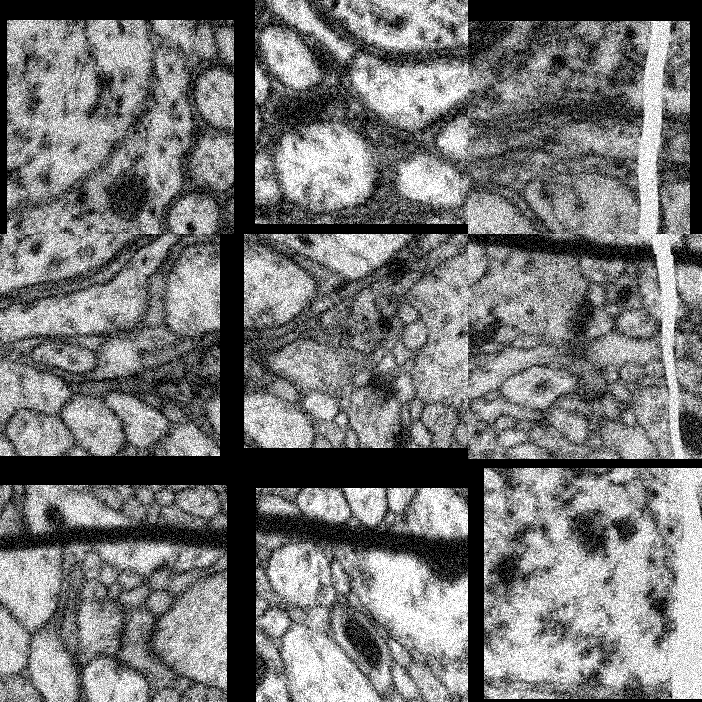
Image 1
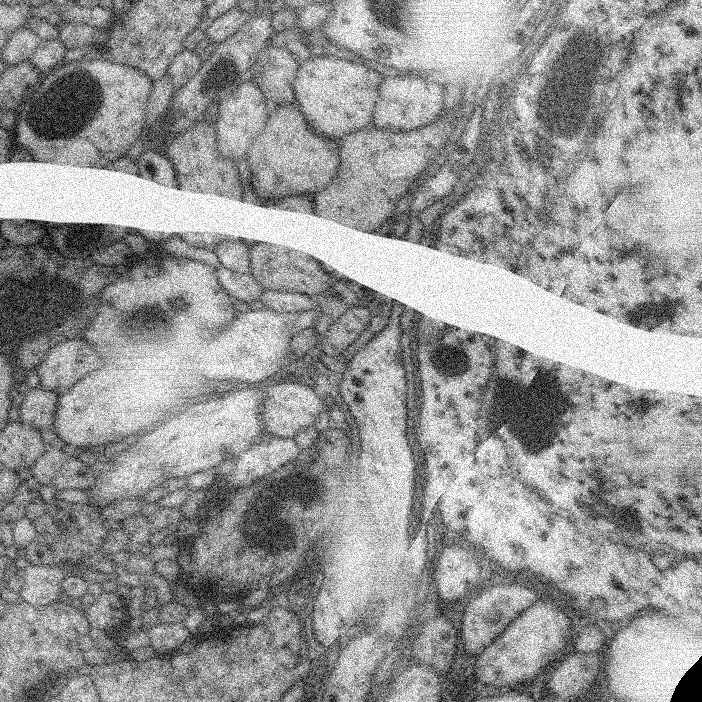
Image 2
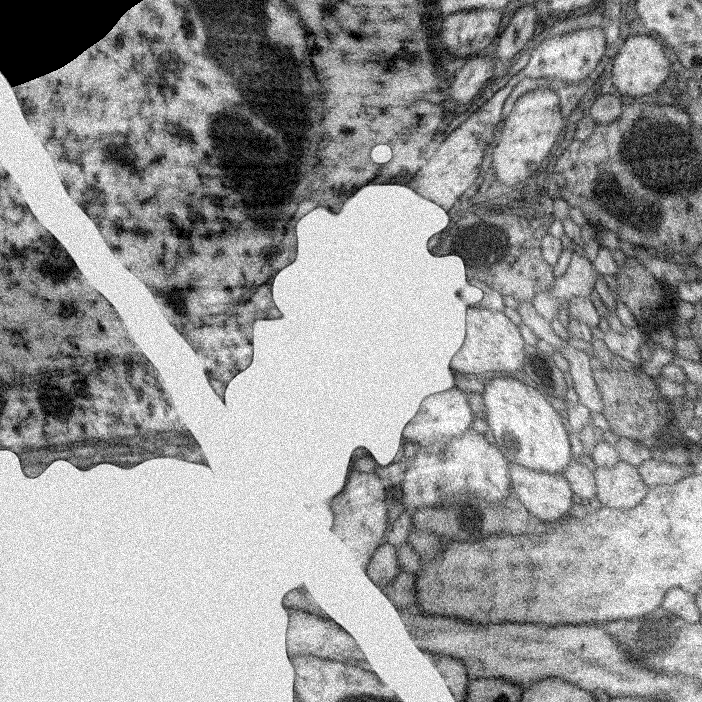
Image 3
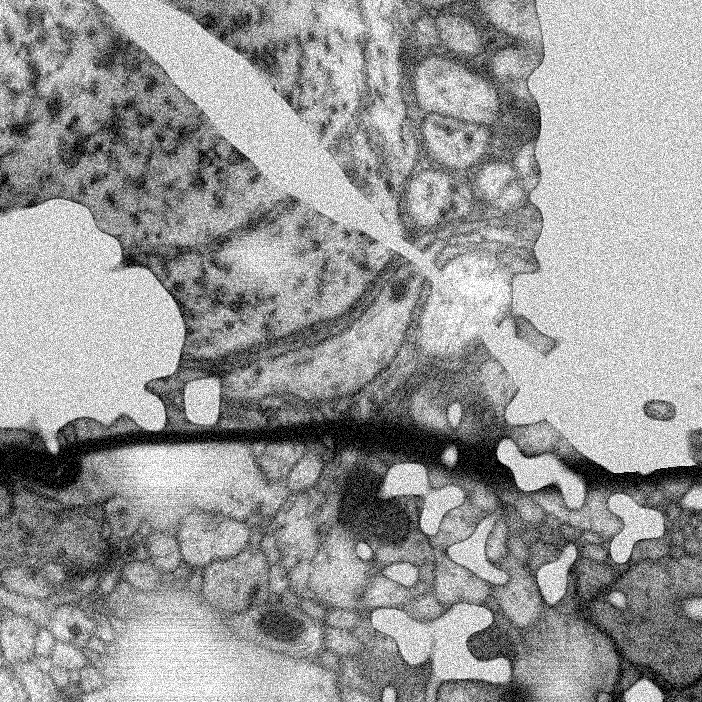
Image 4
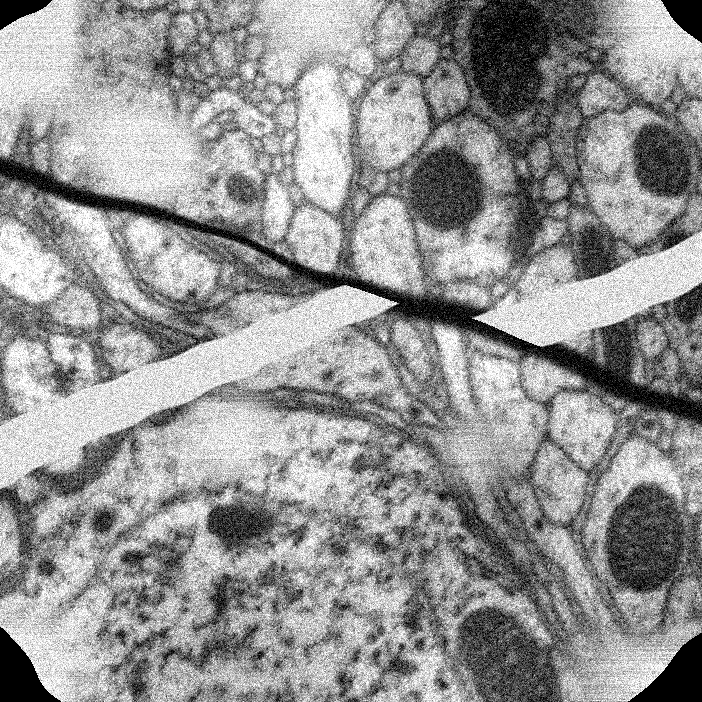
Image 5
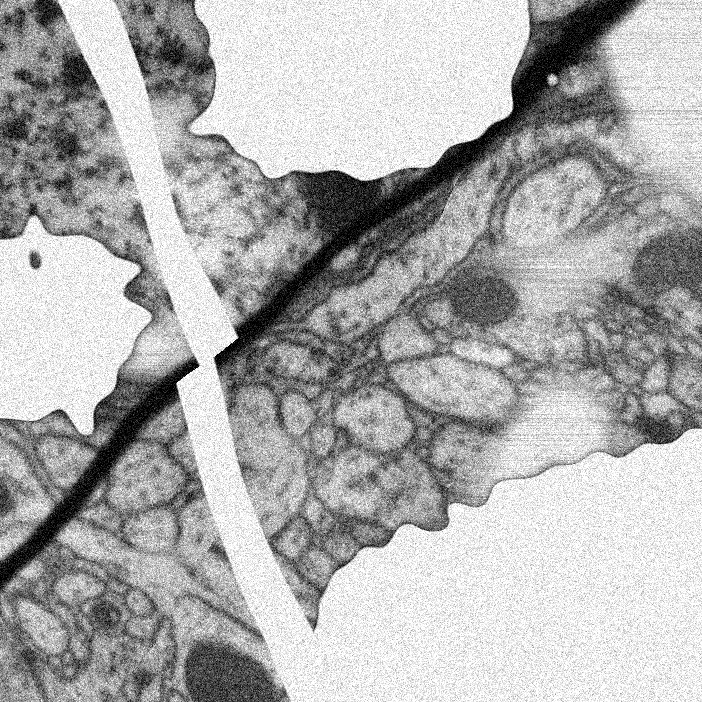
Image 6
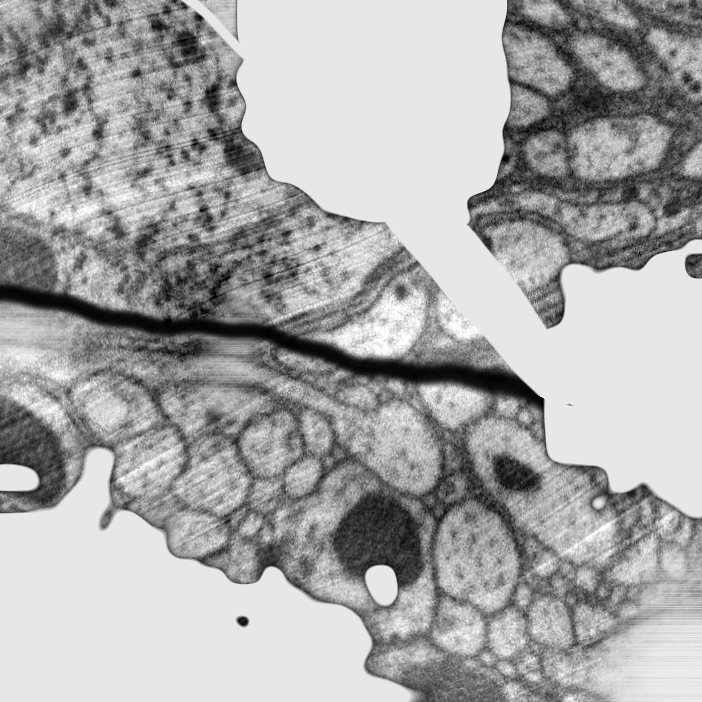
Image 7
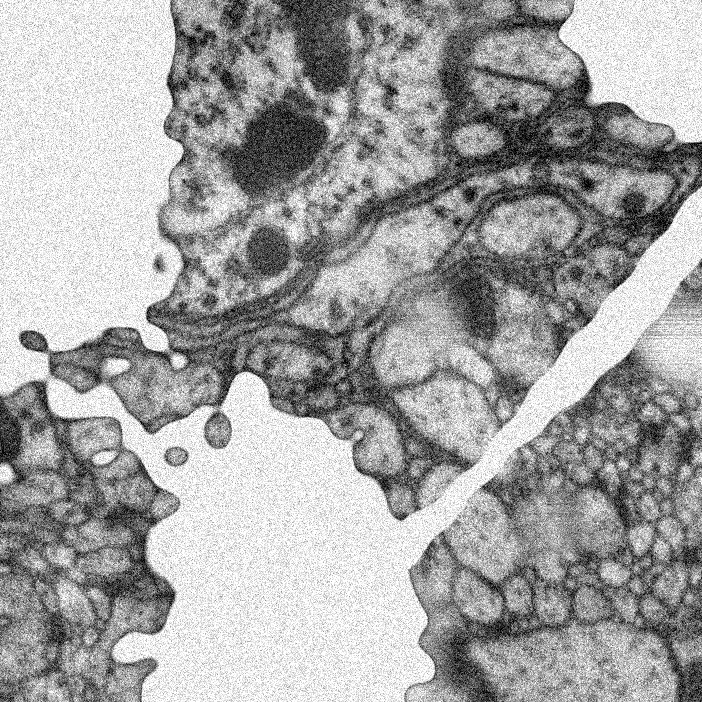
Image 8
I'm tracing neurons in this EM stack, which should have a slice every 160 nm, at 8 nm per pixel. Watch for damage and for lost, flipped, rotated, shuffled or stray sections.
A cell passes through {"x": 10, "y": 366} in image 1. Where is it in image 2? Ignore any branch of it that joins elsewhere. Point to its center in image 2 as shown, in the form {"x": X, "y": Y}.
{"x": 382, "y": 161}

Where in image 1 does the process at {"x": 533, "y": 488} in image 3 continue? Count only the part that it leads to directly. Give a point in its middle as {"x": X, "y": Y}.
{"x": 1, "y": 646}

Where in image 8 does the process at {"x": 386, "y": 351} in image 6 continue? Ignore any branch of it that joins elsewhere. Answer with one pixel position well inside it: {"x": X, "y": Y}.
{"x": 399, "y": 355}

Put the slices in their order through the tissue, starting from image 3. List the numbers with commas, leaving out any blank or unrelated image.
3, 6, 8, 2, 5, 7, 4, 1

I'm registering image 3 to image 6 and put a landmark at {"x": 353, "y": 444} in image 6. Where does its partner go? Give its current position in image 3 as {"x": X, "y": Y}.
{"x": 426, "y": 435}

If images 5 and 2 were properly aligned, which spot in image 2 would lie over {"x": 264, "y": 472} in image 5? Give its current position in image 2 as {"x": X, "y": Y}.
{"x": 470, "y": 428}

